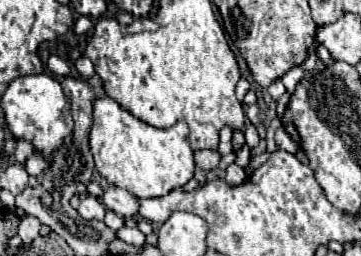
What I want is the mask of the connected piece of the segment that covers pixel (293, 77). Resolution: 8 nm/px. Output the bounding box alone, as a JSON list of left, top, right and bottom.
[281,66,305,93]

